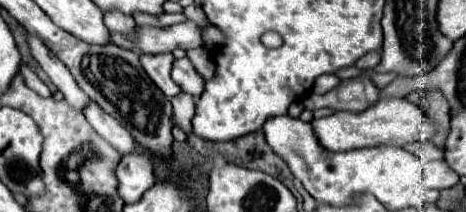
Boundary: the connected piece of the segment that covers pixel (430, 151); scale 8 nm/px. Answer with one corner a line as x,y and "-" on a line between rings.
424,141
424,143
410,143
406,145
404,149
412,151
416,157
420,157
422,161
436,161
436,159
444,159
444,147
436,147
434,143
430,141

